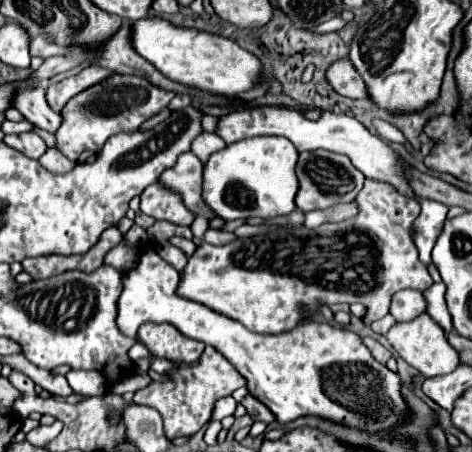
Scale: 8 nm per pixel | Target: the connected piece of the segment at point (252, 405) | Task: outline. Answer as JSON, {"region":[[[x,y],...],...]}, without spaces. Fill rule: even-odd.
{"region":[[[250,394],[242,400],[242,404],[244,404],[244,408],[248,410],[248,414],[250,414],[254,420],[260,420],[260,422],[266,422],[266,424],[270,424],[270,422],[276,420],[276,418],[270,414],[270,410],[268,410],[262,402],[258,402],[254,396],[250,396]]]}

